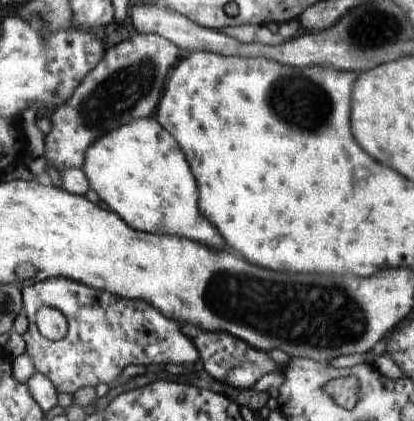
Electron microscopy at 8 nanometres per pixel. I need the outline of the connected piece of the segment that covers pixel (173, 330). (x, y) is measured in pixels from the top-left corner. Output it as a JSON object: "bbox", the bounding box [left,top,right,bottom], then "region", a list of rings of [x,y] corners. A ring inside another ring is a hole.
{"bbox":[23,277,201,396],"region":[[[52,277],[40,281],[33,285],[24,285],[24,314],[28,318],[29,327],[23,334],[26,344],[26,354],[30,356],[32,364],[34,364],[34,372],[43,374],[54,385],[57,394],[66,393],[74,396],[76,391],[84,387],[96,387],[102,384],[114,382],[118,379],[122,370],[128,364],[164,364],[164,362],[172,362],[172,364],[182,364],[186,368],[192,366],[199,368],[201,358],[193,346],[193,342],[180,330],[182,323],[177,320],[162,316],[156,308],[148,306],[148,302],[144,300],[124,300],[124,298],[116,298],[108,292],[100,289],[90,288],[88,285],[78,281],[67,279],[66,277]],[[49,306],[60,310],[64,314],[68,323],[67,333],[63,339],[51,341],[40,334],[38,327],[35,325],[36,313],[40,307]]]}

